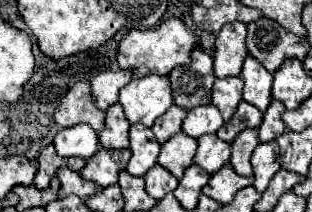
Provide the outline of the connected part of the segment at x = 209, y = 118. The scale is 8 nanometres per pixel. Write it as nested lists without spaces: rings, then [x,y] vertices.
[[[208,104],[208,106],[196,106],[196,108],[188,110],[182,130],[192,138],[200,138],[204,134],[216,134],[222,128],[222,124],[224,124],[224,120],[222,120],[218,108]]]

